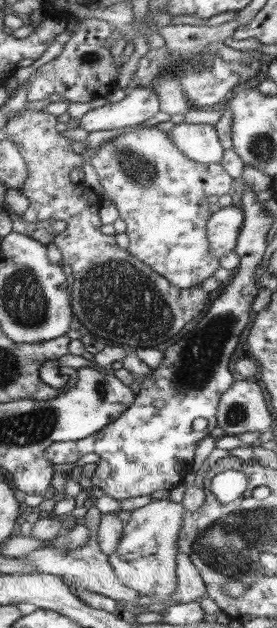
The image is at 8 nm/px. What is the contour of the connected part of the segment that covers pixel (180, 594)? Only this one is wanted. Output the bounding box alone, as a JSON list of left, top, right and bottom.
[170,552,207,604]

